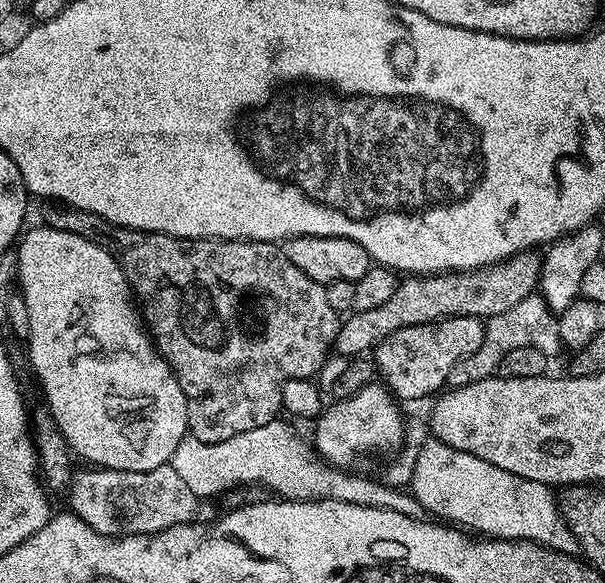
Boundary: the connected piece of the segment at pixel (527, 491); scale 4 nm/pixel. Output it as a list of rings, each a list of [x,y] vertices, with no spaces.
[[[426,439],[423,448],[419,450],[409,492],[420,502],[426,513],[433,513],[437,515],[434,517],[442,521],[469,529],[478,535],[499,540],[530,540],[545,548],[555,549],[556,552],[567,553],[568,556],[577,556],[580,553],[578,539],[571,534],[562,519],[556,495],[553,496],[554,491],[550,485],[510,474],[483,458],[455,450],[438,440]]]

